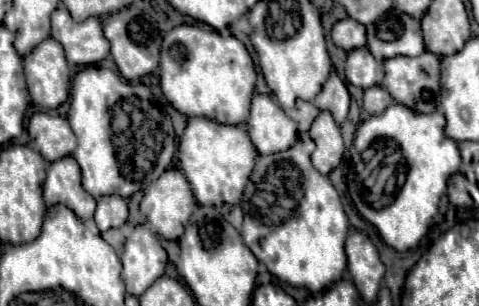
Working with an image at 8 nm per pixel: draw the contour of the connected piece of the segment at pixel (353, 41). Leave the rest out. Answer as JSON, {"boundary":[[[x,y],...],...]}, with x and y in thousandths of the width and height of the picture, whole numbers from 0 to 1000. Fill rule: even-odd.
{"boundary":[[[716,62],[716,69],[704,69],[695,82],[695,101],[691,101],[691,127],[704,154],[716,154],[720,167],[733,167],[733,160],[754,160],[766,147],[766,121],[762,121],[762,88],[737,62]]]}

